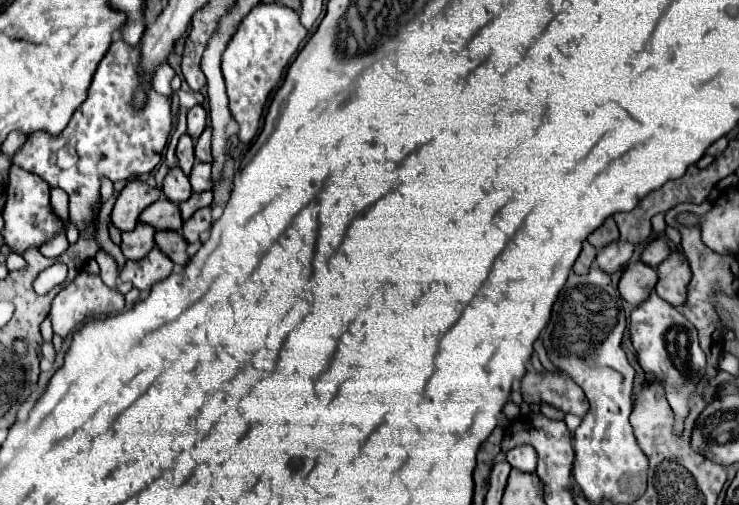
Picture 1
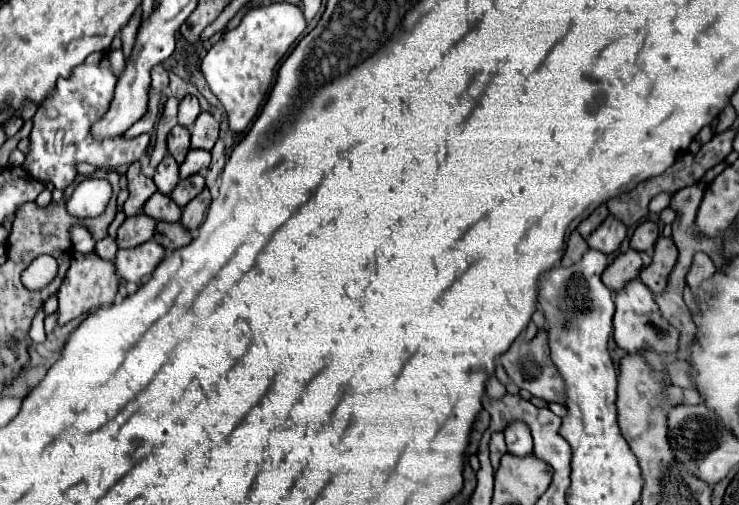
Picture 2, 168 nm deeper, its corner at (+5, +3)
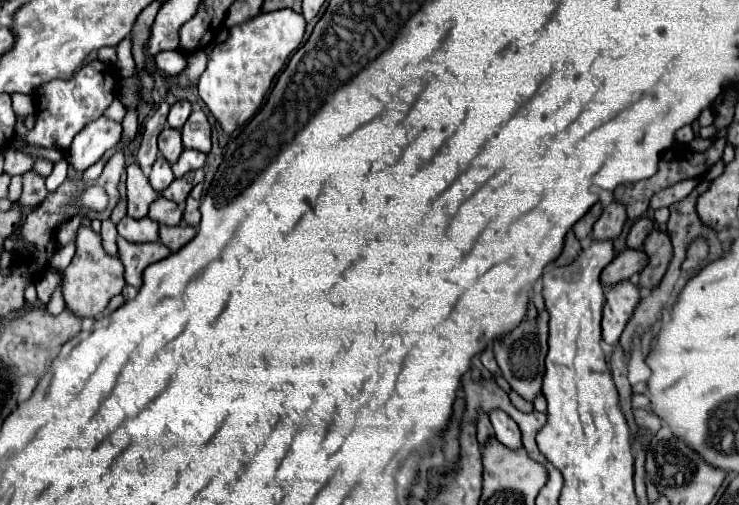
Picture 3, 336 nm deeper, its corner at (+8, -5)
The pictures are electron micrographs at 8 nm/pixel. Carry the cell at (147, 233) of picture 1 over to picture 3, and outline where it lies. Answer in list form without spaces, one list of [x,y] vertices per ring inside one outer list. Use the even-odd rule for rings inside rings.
[[[124,217],[118,223],[118,235],[122,235],[128,241],[134,243],[148,243],[148,241],[158,241],[158,223],[154,219],[132,219]]]

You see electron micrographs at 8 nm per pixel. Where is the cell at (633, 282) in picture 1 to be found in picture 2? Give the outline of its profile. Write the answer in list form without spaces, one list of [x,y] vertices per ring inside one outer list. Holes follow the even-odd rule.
[[[629,249],[627,253],[621,253],[603,273],[603,283],[611,291],[621,291],[627,283],[631,283],[639,273],[651,263],[651,257],[647,253],[639,253]]]

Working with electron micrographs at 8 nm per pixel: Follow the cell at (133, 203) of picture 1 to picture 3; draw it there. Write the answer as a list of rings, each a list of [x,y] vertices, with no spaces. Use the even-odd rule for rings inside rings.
[[[132,163],[126,171],[128,171],[128,181],[126,181],[128,215],[134,219],[142,219],[148,215],[150,203],[158,199],[158,193],[154,195],[154,189],[148,177],[142,175],[142,169],[138,167],[138,163]]]

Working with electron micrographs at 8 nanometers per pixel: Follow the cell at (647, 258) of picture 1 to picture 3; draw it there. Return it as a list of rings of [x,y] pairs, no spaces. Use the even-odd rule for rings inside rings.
[[[640,217],[640,219],[632,225],[632,229],[630,229],[630,233],[628,233],[628,237],[626,237],[626,245],[628,245],[630,249],[640,249],[642,243],[644,243],[644,239],[646,239],[648,233],[652,231],[652,227],[654,227],[652,219]]]

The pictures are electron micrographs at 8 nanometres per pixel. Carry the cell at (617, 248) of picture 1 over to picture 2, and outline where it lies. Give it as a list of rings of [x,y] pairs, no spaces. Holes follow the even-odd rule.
[[[609,215],[607,221],[589,235],[587,245],[589,245],[591,249],[597,249],[597,251],[609,255],[609,253],[613,253],[613,251],[619,249],[621,241],[623,241],[625,237],[627,237],[627,227],[625,227],[621,221],[617,221],[615,217]]]

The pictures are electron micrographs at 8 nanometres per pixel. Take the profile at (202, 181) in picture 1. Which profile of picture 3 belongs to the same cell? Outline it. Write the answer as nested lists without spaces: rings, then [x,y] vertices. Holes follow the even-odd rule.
[[[184,149],[180,159],[172,165],[172,171],[176,177],[182,177],[188,171],[196,171],[196,169],[204,167],[204,163],[206,163],[206,153],[196,151],[196,149]]]

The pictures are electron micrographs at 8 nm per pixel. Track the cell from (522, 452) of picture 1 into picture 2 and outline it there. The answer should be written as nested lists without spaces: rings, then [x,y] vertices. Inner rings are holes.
[[[511,423],[505,429],[505,443],[507,443],[507,451],[511,455],[531,455],[533,453],[533,441],[529,435],[529,429],[525,427],[525,423]]]

